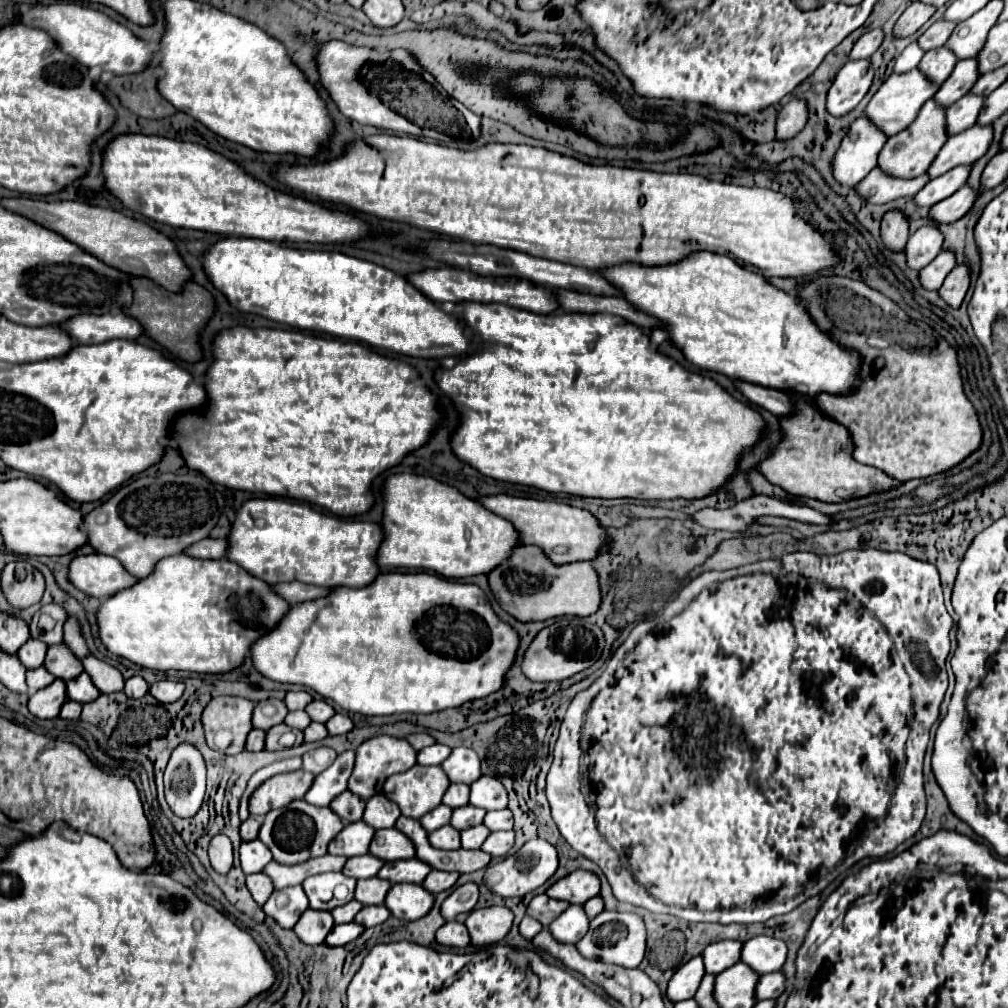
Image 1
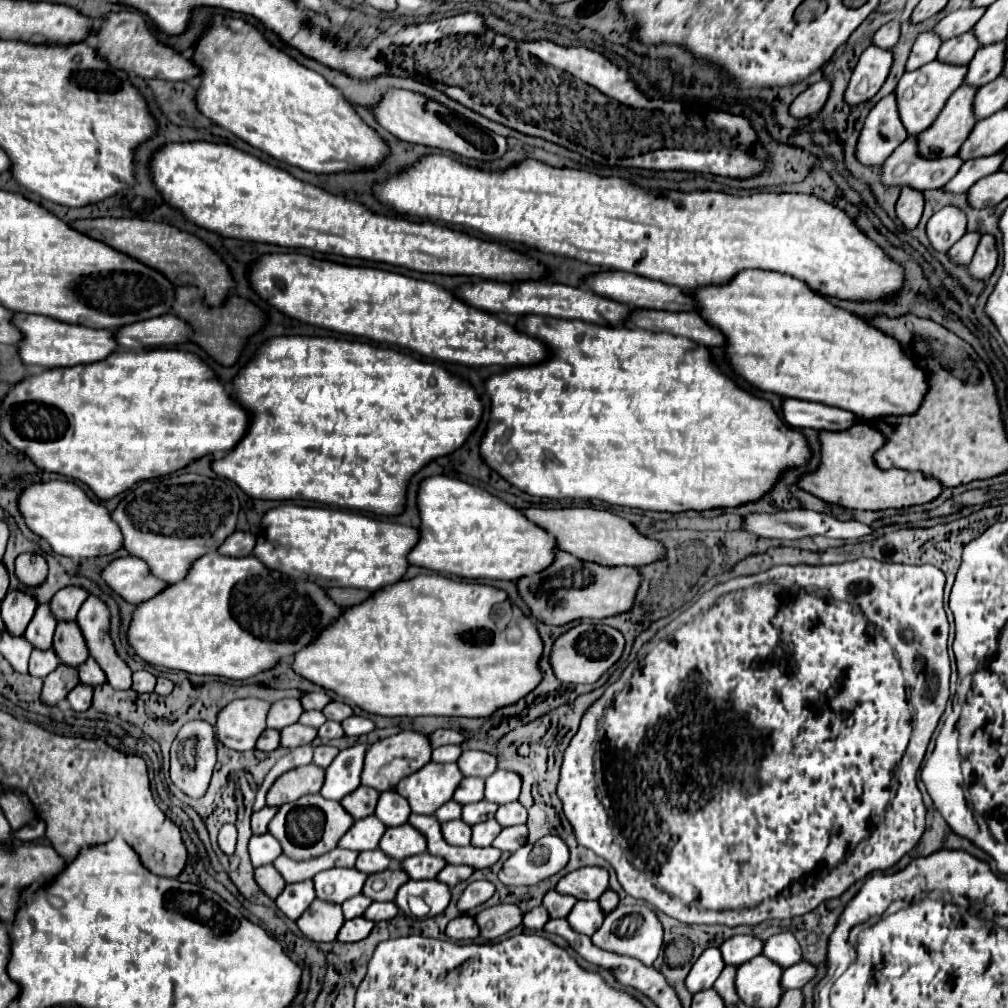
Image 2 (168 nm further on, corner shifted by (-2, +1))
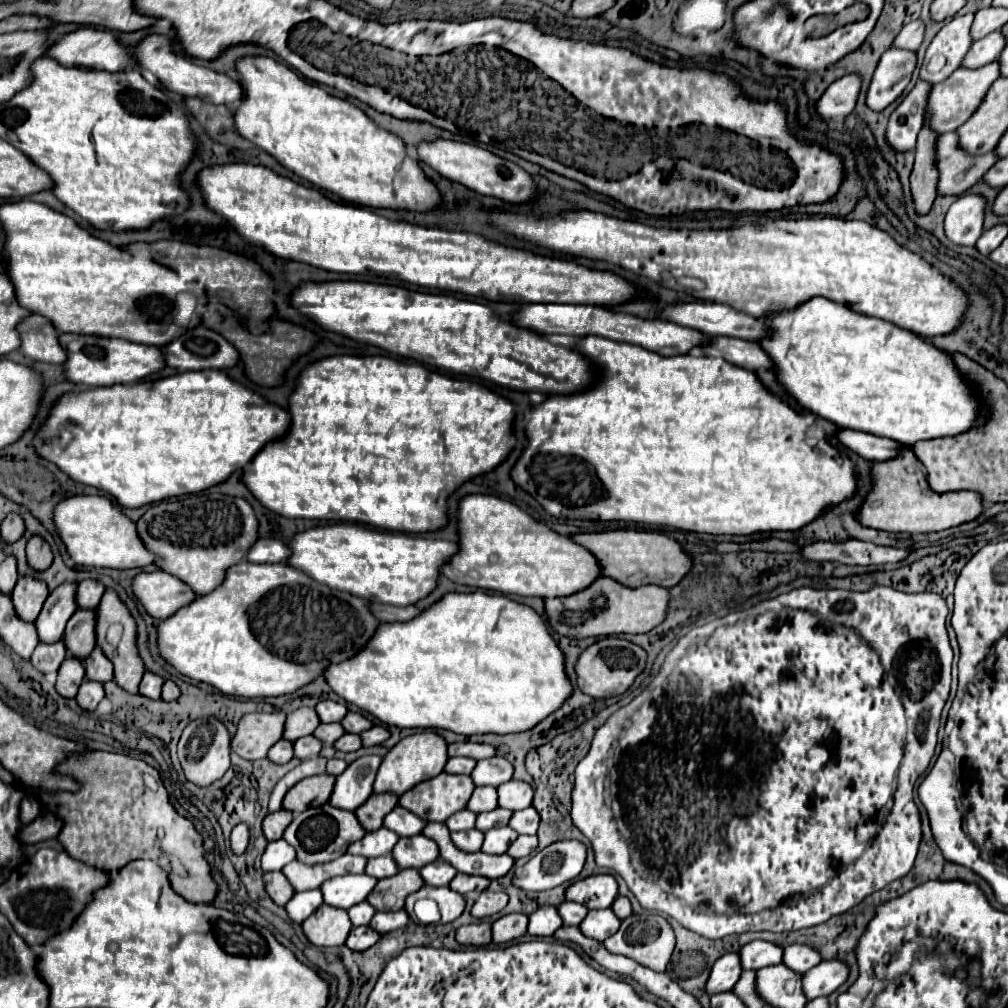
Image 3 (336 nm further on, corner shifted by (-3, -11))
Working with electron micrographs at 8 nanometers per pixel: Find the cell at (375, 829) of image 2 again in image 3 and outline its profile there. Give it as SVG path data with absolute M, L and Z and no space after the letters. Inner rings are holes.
M380 828L380 830L374 830L374 832L368 832L362 840L354 842L348 846L348 852L350 854L358 854L358 856L364 856L364 858L376 858L376 856L384 856L384 854L390 854L394 844L400 840L398 834L394 834L392 830L388 828Z

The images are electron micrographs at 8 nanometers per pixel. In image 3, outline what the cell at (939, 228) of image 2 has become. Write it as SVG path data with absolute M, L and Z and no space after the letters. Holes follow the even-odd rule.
M964 194L960 196L946 214L946 236L964 246L974 246L982 236L986 212L986 198L982 194Z

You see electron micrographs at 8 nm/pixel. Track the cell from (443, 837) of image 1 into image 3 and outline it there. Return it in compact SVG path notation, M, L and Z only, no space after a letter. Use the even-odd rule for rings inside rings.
M476 828L468 832L452 832L452 842L464 852L478 852L482 848L484 834Z

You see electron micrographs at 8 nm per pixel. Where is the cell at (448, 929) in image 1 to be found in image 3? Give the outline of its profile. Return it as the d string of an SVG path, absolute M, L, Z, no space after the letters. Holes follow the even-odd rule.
M478 922L478 924L460 926L456 930L456 940L464 946L488 946L492 942L492 924Z

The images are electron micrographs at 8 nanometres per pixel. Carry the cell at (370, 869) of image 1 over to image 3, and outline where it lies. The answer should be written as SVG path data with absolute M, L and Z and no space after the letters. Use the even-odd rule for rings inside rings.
M380 856L380 858L370 858L368 866L366 866L366 874L374 876L374 878L390 878L394 874L398 874L398 864L394 864L392 856Z

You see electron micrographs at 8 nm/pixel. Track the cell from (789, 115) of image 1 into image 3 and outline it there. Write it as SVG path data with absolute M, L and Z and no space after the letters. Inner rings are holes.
M846 74L832 82L828 90L822 94L822 98L816 104L816 110L822 118L838 118L848 116L858 100L862 88L862 78L856 74Z

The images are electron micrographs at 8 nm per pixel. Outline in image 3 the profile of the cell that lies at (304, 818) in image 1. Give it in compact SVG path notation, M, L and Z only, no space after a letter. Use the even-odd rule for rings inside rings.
M324 804L320 808L308 808L306 812L298 814L292 820L292 824L286 828L284 840L288 840L288 844L292 844L296 848L300 862L322 864L322 862L330 862L330 860L342 856L346 852L348 844L360 840L364 834L366 834L366 830L362 828L362 824L358 822L354 812Z

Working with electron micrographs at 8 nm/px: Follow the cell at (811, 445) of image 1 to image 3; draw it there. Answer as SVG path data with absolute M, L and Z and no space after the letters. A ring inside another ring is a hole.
M904 448L898 458L888 462L874 462L874 488L868 494L858 520L864 526L886 530L886 532L940 532L964 522L976 520L984 512L984 500L978 492L932 492L926 480L926 468L914 456L912 450Z

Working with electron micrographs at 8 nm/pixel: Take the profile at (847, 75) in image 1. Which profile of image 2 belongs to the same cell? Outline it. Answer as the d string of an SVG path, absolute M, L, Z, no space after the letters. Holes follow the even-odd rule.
M869 46L861 54L861 58L851 74L849 86L843 96L847 100L847 104L855 106L855 104L861 104L861 102L867 102L869 98L873 98L877 94L877 90L883 86L883 82L889 74L891 62L893 62L893 58L891 58L889 50Z

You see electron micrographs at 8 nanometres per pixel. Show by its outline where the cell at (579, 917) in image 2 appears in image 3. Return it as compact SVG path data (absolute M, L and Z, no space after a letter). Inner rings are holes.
M612 908L606 910L590 910L586 920L580 924L584 936L590 936L594 940L604 942L608 936L612 936L620 928L620 918L612 912Z

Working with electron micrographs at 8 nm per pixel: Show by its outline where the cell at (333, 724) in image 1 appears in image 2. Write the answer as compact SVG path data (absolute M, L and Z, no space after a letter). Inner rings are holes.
M349 716L347 720L341 722L343 730L347 736L361 736L361 734L369 734L375 726L369 718L361 718L361 716Z

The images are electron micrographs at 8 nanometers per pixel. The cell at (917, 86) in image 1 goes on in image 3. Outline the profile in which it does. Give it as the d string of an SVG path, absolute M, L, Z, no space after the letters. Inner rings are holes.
M994 60L992 64L986 64L982 68L976 68L976 70L958 68L950 78L932 86L932 92L928 98L928 108L926 108L926 120L938 134L956 130L960 124L964 124L972 116L972 112L976 112L976 108L980 106L980 100L984 100L984 92L988 92L988 88L998 78L1000 78L1000 62L998 60Z

